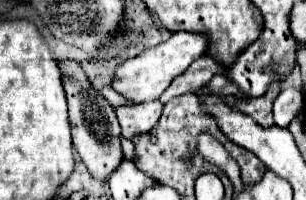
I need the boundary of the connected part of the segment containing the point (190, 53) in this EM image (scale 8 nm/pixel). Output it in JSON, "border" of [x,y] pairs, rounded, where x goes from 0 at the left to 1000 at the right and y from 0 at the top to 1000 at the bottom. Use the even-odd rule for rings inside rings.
{"border":[[[559,165],[559,185],[533,215],[520,215],[500,245],[467,255],[461,275],[415,295],[382,355],[376,355],[376,395],[369,395],[369,445],[408,485],[422,485],[428,505],[448,515],[474,515],[474,505],[507,505],[520,495],[520,475],[552,435],[552,415],[605,365],[605,345],[657,275],[670,275],[683,245],[683,185],[657,175],[657,165]]]}

